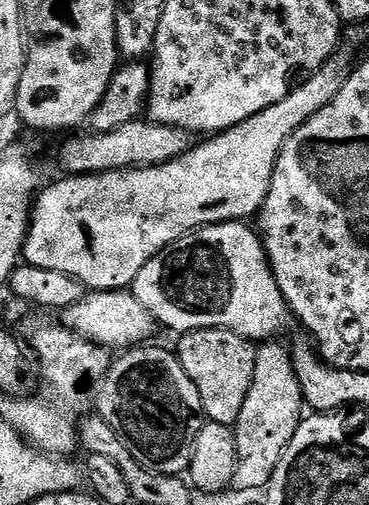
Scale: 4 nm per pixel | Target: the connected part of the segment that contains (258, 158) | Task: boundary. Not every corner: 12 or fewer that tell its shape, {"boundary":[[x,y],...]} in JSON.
{"boundary":[[338,51],[165,164],[46,183],[24,263],[132,286],[168,244],[265,204]]}

